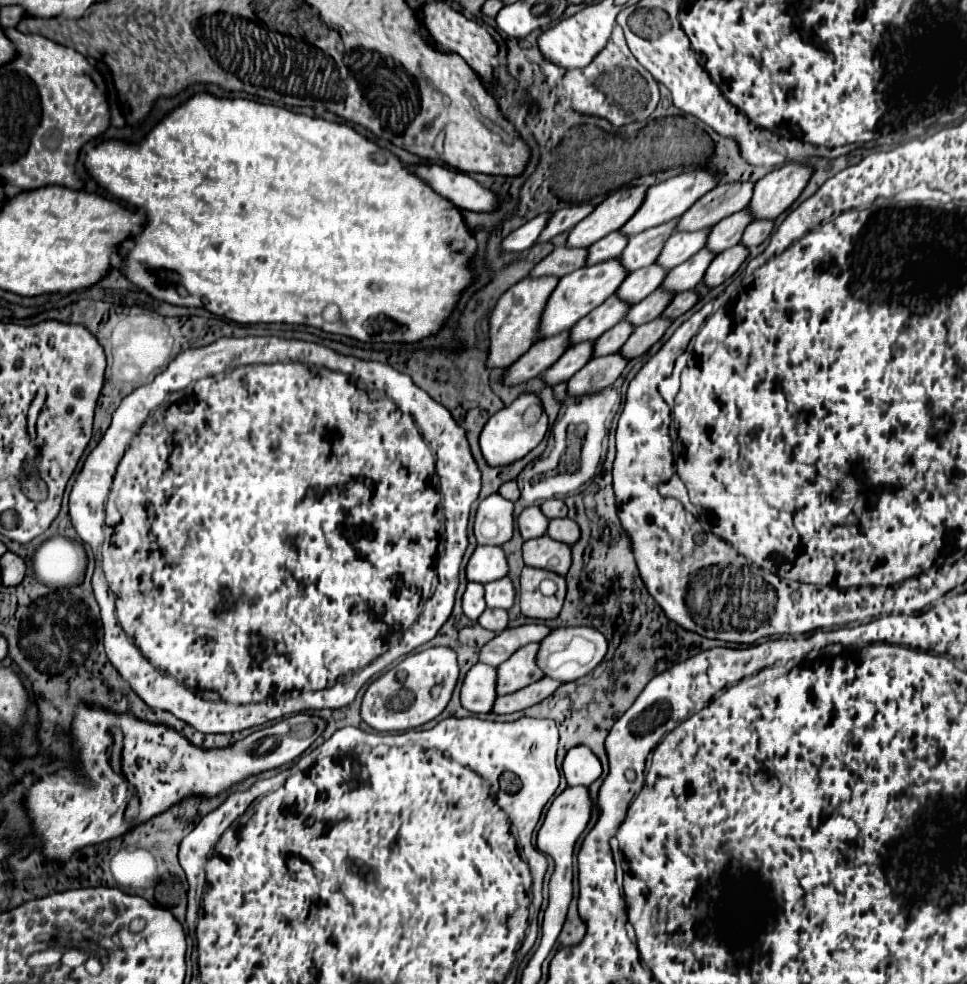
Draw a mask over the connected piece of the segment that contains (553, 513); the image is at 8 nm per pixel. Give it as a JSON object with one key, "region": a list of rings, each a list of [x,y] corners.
{"region":[[[547,500],[541,504],[541,512],[547,518],[565,518],[567,516],[567,506],[563,500]]]}

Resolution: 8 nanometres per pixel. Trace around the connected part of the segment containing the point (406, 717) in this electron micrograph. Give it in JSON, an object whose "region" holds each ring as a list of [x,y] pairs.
{"region":[[[437,646],[409,654],[397,668],[385,672],[367,688],[361,704],[361,718],[377,732],[405,732],[423,726],[445,710],[457,678],[459,666],[455,650]]]}

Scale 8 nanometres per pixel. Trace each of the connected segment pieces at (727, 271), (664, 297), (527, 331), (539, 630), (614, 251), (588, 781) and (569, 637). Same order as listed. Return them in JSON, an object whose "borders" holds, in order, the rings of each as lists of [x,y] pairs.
{"borders":[[[[737,244],[729,250],[723,250],[721,254],[717,254],[717,258],[707,268],[705,284],[707,286],[723,284],[727,278],[731,278],[741,268],[741,264],[747,260],[747,256],[749,256],[749,248],[743,244]]],[[[657,288],[645,300],[633,304],[629,314],[625,316],[625,320],[629,320],[633,326],[641,326],[645,322],[651,322],[663,314],[663,310],[669,306],[669,300],[673,300],[673,298],[675,298],[675,292],[665,290],[665,288]]],[[[541,276],[541,278],[525,278],[513,288],[509,288],[497,302],[493,316],[491,316],[491,348],[489,348],[489,368],[497,366],[511,366],[521,354],[525,354],[535,342],[541,340],[539,336],[539,320],[545,310],[545,304],[555,290],[557,276]]],[[[523,624],[519,628],[507,628],[499,632],[487,646],[481,648],[479,662],[485,662],[489,666],[499,666],[501,662],[509,660],[509,654],[515,654],[519,646],[525,646],[529,642],[541,642],[545,634],[549,634],[551,628],[543,624]]],[[[617,230],[617,232],[611,232],[609,236],[601,238],[599,242],[595,242],[593,246],[589,246],[589,266],[591,264],[599,264],[599,262],[605,262],[609,258],[617,258],[621,254],[621,250],[625,248],[625,242],[629,238]]],[[[575,746],[563,760],[563,774],[569,786],[591,786],[601,776],[601,762],[589,746]]],[[[579,626],[579,628],[557,628],[551,632],[549,638],[543,640],[537,664],[545,672],[545,676],[561,680],[561,682],[573,682],[575,678],[585,676],[591,672],[607,654],[607,640],[605,636],[591,626]]]]}

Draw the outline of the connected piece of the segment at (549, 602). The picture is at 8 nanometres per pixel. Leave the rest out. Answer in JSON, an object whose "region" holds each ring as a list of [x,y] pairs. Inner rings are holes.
{"region":[[[523,568],[521,572],[521,612],[523,616],[539,618],[539,620],[553,620],[559,616],[563,600],[565,600],[565,578],[563,576],[549,572],[549,570],[539,570],[539,568]],[[545,578],[551,578],[559,586],[555,596],[543,596],[539,592],[539,584]]]}

